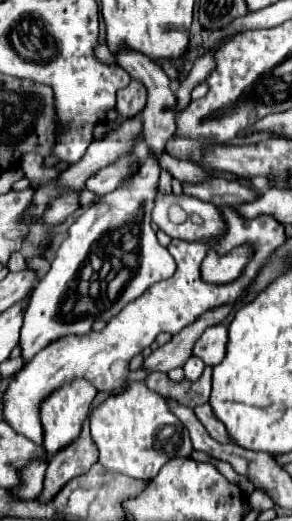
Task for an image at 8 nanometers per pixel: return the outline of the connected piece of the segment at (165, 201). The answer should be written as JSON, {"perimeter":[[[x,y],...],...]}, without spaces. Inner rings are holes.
{"perimeter":[[[160,195],[156,197],[156,205],[152,211],[152,221],[172,239],[184,239],[184,241],[204,241],[204,239],[220,239],[226,233],[226,223],[222,219],[222,213],[216,205],[204,203],[196,197],[186,195]],[[170,205],[182,205],[188,219],[182,225],[174,225],[168,217]]]}

